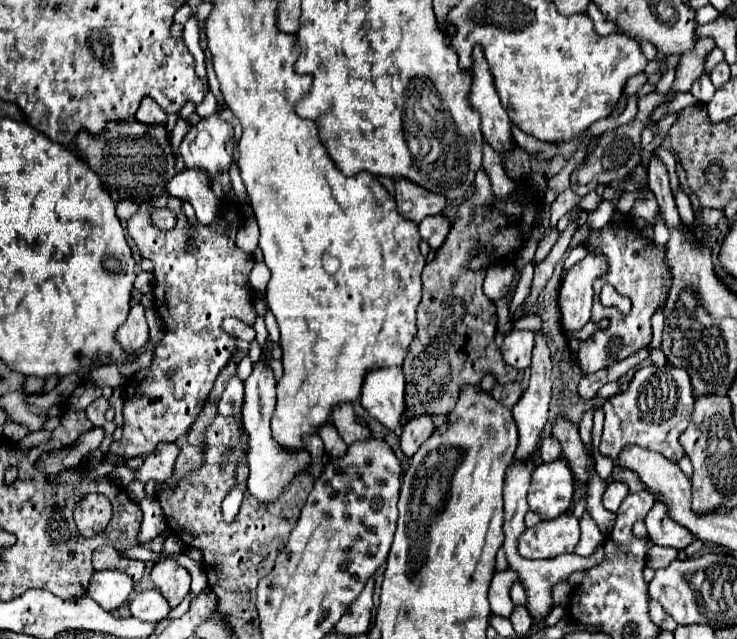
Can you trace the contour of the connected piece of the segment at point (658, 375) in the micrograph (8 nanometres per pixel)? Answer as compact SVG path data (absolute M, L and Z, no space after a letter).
M644 366L636 370L626 392L620 392L604 402L604 434L600 442L600 452L614 460L614 480L626 482L630 492L642 492L644 484L630 470L618 470L616 460L624 446L638 444L654 452L662 452L672 462L684 456L684 450L678 442L678 436L686 430L694 406L692 384L686 370L676 366Z

